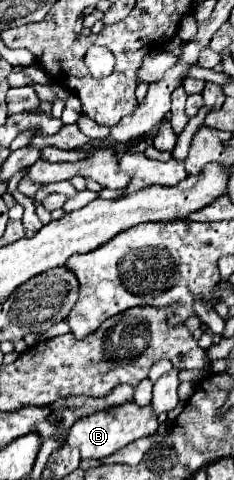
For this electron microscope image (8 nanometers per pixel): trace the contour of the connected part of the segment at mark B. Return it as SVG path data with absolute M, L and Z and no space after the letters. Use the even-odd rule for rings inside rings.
M132 401L132 403L124 403L120 407L108 407L104 411L98 411L98 413L92 413L88 417L78 419L68 429L66 445L78 447L80 453L82 453L82 459L104 459L104 457L110 457L112 453L116 453L118 449L126 447L134 439L154 435L156 431L158 431L158 421L152 413L152 407L150 405L138 407Z

